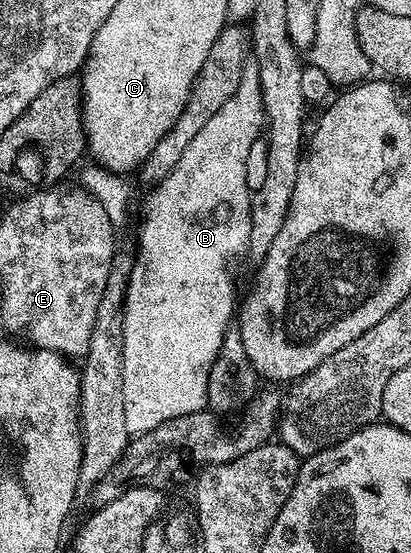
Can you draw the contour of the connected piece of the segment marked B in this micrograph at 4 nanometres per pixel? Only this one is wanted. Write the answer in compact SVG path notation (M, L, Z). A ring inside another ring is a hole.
M245 73L241 77L241 85L237 85L237 93L209 117L209 122L198 131L197 137L189 141L185 153L168 175L150 188L151 196L143 207L143 224L139 227L139 252L133 258L131 275L127 279L127 297L123 300L123 368L121 369L121 389L125 393L125 425L132 436L144 435L147 431L157 429L165 421L173 421L177 417L185 417L194 411L204 410L207 398L207 382L209 369L217 357L221 341L229 329L229 319L237 309L237 295L235 287L231 284L231 271L227 266L234 255L242 256L247 249L249 241L249 225L251 224L251 197L252 184L247 184L247 158L251 155L251 146L255 138L260 138L264 130L263 102L261 101L261 85L259 76L255 73Z

